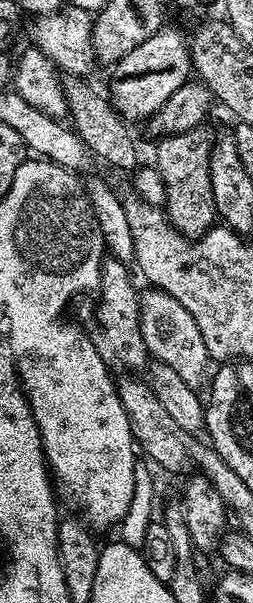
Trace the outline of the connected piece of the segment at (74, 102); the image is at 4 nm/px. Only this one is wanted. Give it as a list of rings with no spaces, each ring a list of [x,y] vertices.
[[[65,74],[63,81],[71,126],[80,135],[89,152],[95,158],[97,155],[98,158],[105,159],[112,167],[121,167],[122,170],[131,172],[137,166],[136,139],[128,128],[131,126],[112,106],[111,98],[105,92],[103,95],[94,84],[88,83],[92,81],[85,76]]]

